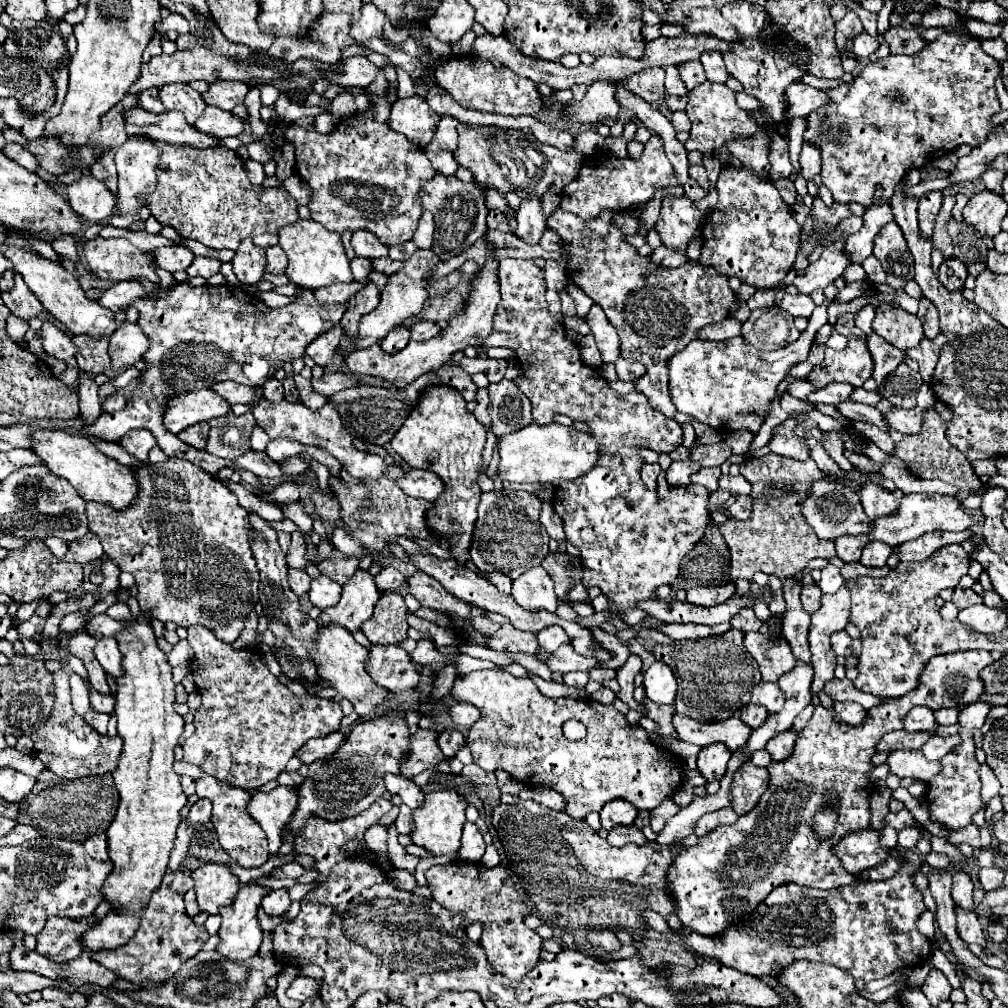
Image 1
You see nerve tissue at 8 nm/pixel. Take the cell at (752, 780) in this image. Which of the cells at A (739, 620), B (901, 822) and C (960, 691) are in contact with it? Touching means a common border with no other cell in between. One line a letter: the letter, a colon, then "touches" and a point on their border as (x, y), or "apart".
A: apart
B: apart
C: touches (761, 794)

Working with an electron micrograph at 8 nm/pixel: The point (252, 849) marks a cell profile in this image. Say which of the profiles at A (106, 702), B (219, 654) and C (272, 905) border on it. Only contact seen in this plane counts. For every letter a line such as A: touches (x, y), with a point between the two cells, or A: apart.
A: apart
B: touches (216, 777)
C: apart

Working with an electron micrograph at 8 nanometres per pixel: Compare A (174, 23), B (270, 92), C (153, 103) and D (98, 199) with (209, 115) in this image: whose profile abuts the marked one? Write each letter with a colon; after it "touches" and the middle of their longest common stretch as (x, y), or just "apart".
A: apart
B: apart
C: apart
D: apart

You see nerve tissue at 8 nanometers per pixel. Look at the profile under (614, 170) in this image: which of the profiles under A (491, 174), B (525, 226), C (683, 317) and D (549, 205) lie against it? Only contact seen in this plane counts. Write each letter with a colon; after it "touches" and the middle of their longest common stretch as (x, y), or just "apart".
A: touches (576, 175)
B: apart
C: touches (582, 217)
D: touches (560, 199)

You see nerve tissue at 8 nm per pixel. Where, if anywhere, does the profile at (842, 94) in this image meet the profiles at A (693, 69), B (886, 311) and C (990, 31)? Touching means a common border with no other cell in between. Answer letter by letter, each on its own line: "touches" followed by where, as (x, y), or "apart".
A: apart
B: apart
C: touches (972, 35)

